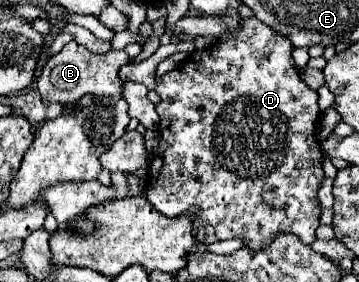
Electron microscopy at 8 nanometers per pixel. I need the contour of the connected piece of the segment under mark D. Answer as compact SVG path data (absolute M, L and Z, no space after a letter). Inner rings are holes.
M246 18L240 20L240 28L236 28L234 38L228 38L224 42L216 42L204 50L196 50L190 60L162 76L160 82L156 82L156 92L162 98L162 102L156 106L156 112L160 116L160 148L158 152L152 154L152 162L148 168L148 186L146 186L146 198L148 202L164 216L168 218L178 218L182 214L190 214L194 220L194 238L196 242L202 244L212 244L218 240L228 240L228 238L242 238L246 248L252 252L264 250L278 234L294 234L298 236L304 244L312 244L316 240L316 228L320 226L320 204L318 204L318 188L324 178L322 170L322 156L320 156L320 144L316 138L316 126L320 120L320 108L318 108L318 92L312 90L298 74L294 68L294 58L292 58L294 46L292 42L274 32L272 28L266 28L260 20Z

